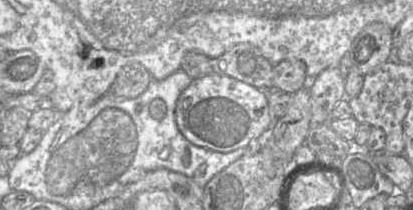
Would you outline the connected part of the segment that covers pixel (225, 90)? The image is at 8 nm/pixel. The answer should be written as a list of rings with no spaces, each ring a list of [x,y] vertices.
[[[208,74],[192,79],[180,94],[175,108],[175,121],[190,143],[228,153],[245,148],[252,139],[263,135],[270,127],[272,115],[264,91],[229,76]]]

